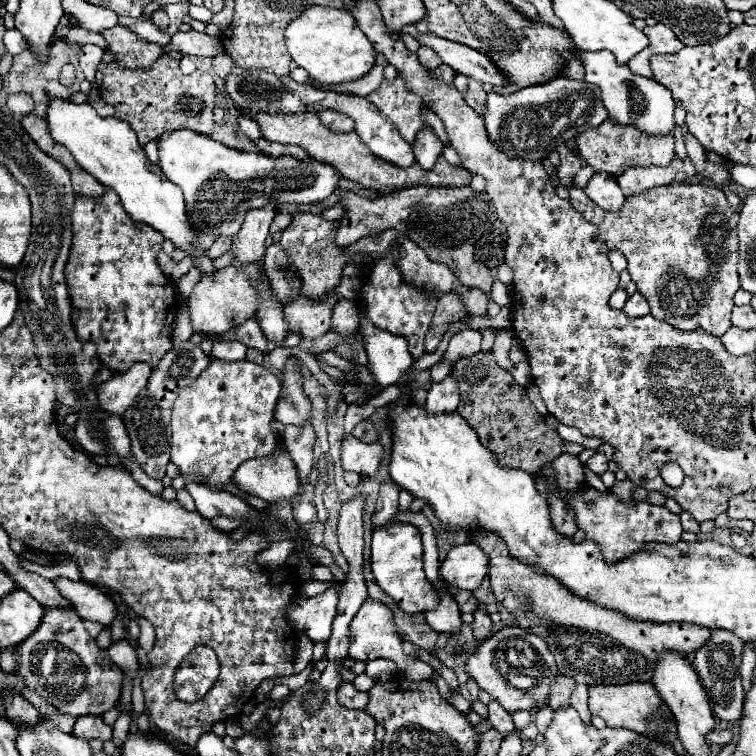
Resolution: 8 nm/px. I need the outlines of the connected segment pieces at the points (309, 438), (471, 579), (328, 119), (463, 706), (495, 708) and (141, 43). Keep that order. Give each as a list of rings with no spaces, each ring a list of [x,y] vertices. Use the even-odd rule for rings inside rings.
[[[312,424],[284,428],[284,446],[294,464],[298,466],[302,482],[306,482],[306,476],[314,466],[314,442],[316,442],[316,432]]]
[[[474,542],[454,546],[440,566],[440,576],[448,584],[464,590],[476,590],[482,584],[486,572],[488,556]]]
[[[324,110],[318,114],[318,118],[326,128],[330,128],[334,132],[352,132],[354,130],[354,122],[346,114]]]
[[[452,692],[452,696],[450,696],[450,704],[452,704],[454,708],[458,708],[462,714],[468,714],[468,712],[472,710],[472,704],[470,704],[460,692]]]
[[[490,700],[490,702],[488,702],[488,722],[490,722],[490,726],[496,728],[502,736],[508,736],[508,734],[514,730],[512,716],[510,716],[496,700]]]
[[[116,24],[100,32],[108,42],[108,50],[114,54],[114,62],[128,70],[148,70],[162,54],[162,46],[142,40],[130,28]]]

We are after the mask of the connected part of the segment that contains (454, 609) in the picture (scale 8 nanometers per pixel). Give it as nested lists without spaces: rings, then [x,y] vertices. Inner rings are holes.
[[[440,592],[442,596],[442,602],[440,602],[440,608],[432,610],[426,614],[426,622],[436,630],[436,632],[444,632],[444,634],[450,634],[454,638],[458,638],[460,634],[460,626],[462,626],[462,620],[460,620],[460,608],[456,604],[456,600],[444,592]]]

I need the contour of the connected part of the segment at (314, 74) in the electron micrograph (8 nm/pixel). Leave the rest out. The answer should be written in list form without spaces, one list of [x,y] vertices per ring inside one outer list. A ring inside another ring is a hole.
[[[312,6],[286,28],[286,46],[292,60],[320,84],[344,84],[366,76],[376,64],[376,52],[354,16],[342,8]]]

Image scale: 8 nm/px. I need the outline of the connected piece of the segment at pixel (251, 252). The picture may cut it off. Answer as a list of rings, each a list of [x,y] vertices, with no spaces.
[[[268,202],[264,208],[252,208],[246,212],[244,224],[236,236],[232,236],[234,264],[260,262],[264,264],[264,242],[268,236],[270,222],[274,218],[274,204]]]

